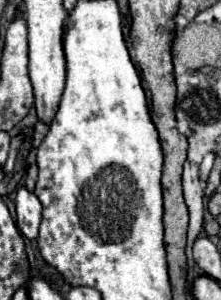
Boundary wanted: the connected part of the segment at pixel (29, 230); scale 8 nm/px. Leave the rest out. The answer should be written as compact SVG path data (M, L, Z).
M25 187L17 191L17 227L23 237L27 239L37 239L39 223L41 223L41 201L29 193Z

